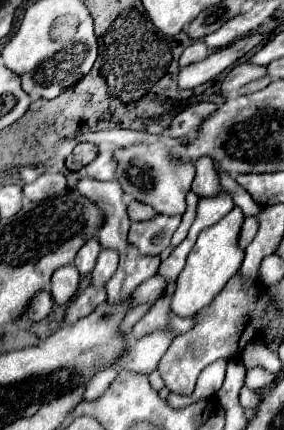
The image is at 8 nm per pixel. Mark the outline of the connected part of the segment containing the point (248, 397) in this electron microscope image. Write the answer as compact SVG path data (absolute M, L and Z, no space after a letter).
M246 386L240 390L240 406L244 408L244 410L250 410L250 408L256 408L258 406L258 398L256 398L256 394L252 392L252 390L248 390Z

